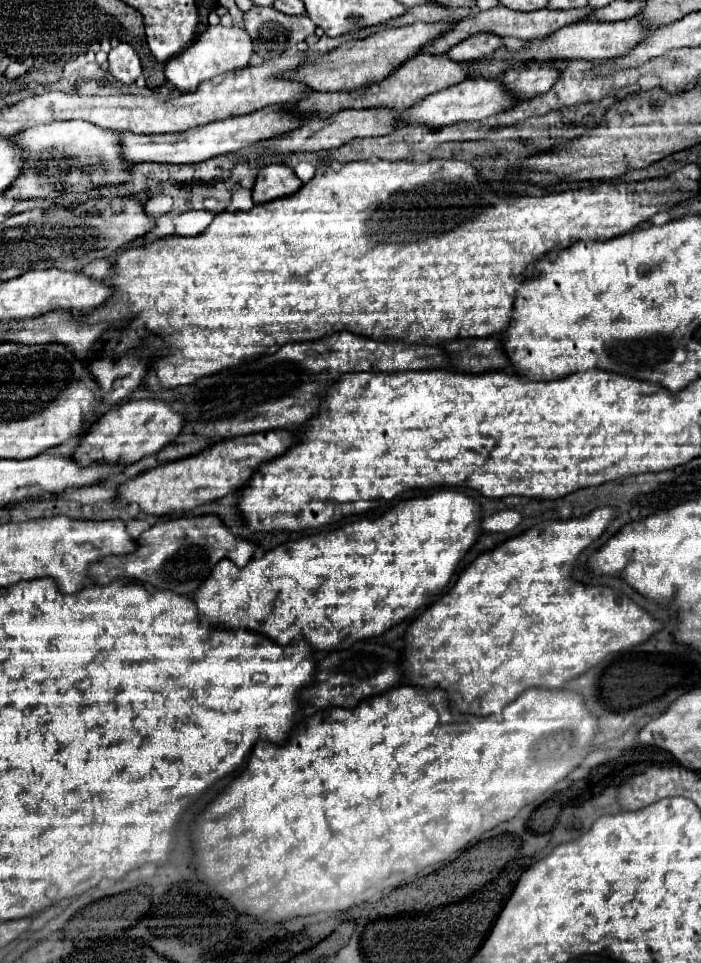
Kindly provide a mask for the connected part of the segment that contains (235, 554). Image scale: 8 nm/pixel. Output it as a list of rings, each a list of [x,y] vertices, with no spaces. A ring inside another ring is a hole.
[[[205,514],[193,518],[173,518],[151,526],[139,538],[139,550],[125,556],[107,556],[105,560],[91,566],[91,580],[95,584],[109,584],[113,578],[133,578],[155,588],[173,590],[177,594],[193,596],[211,570],[223,558],[229,558],[239,568],[245,566],[257,548],[257,542],[233,536],[233,532],[223,524],[219,516]]]

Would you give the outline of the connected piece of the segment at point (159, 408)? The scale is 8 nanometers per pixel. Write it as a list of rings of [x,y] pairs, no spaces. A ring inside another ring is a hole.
[[[131,400],[111,408],[107,414],[99,418],[97,424],[85,434],[83,442],[77,446],[73,458],[81,462],[81,466],[89,466],[91,462],[139,462],[149,454],[157,454],[167,444],[171,444],[185,428],[183,414],[175,412],[171,404],[163,400]]]

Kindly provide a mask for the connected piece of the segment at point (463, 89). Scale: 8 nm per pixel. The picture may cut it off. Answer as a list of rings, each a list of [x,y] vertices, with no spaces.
[[[475,78],[475,80],[463,80],[461,84],[455,84],[447,90],[439,90],[435,94],[429,94],[427,98],[415,102],[411,108],[403,110],[399,114],[399,122],[403,122],[405,126],[409,124],[425,124],[433,130],[443,128],[443,126],[451,126],[457,122],[469,122],[469,120],[485,120],[501,110],[507,110],[511,106],[515,106],[517,102],[505,92],[505,88],[501,86],[501,80],[485,80],[485,78]]]

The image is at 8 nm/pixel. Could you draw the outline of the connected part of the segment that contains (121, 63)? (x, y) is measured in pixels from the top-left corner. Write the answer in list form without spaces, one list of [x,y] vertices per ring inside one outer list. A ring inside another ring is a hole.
[[[120,42],[117,48],[109,52],[109,72],[115,80],[123,84],[133,84],[141,74],[141,60],[135,50],[129,50],[128,44]]]

